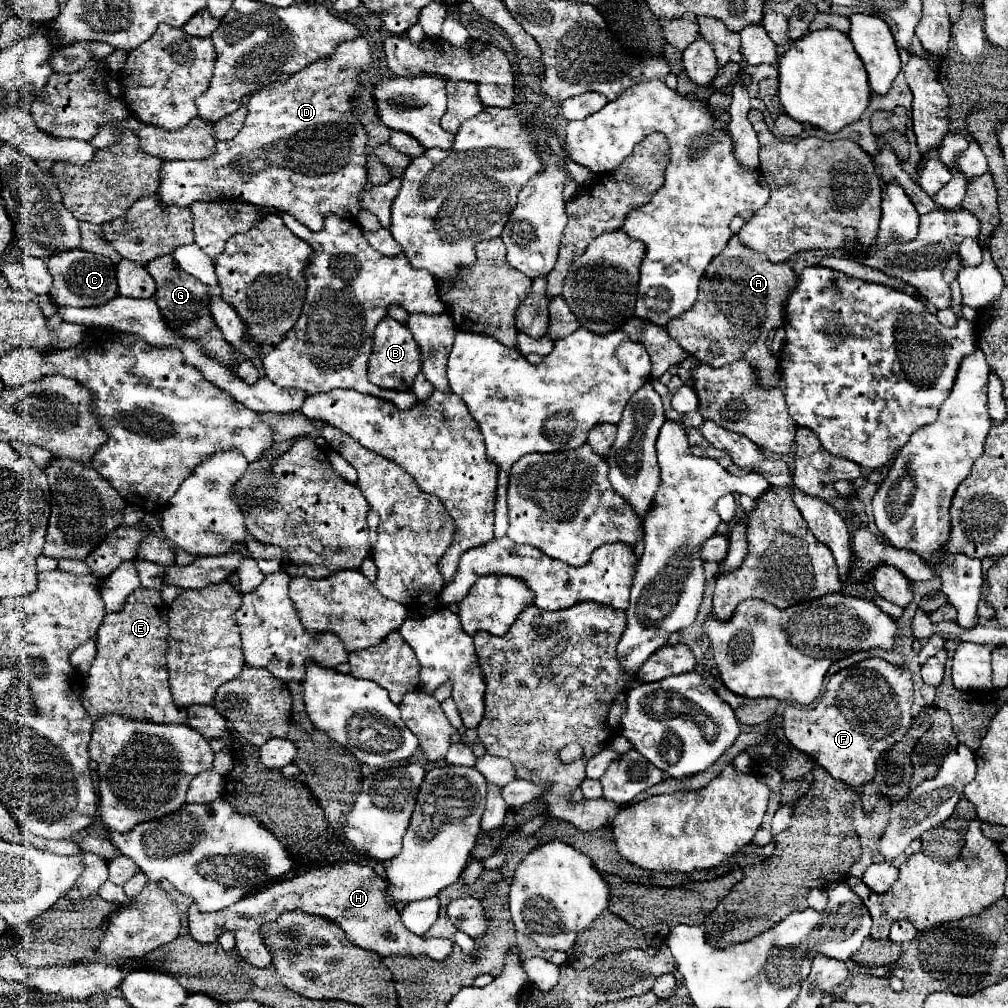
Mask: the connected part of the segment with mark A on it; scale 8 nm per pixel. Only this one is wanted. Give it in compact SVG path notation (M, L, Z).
M732 237L702 275L698 301L692 309L672 319L666 331L700 363L724 367L734 361L748 361L758 383L772 389L780 383L780 373L778 359L766 347L766 337L774 329L772 323L784 323L784 305L796 281L798 275L788 263L772 263Z

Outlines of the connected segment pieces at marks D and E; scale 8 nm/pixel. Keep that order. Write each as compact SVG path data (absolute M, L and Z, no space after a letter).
M360 37L360 39L354 39L354 41L348 41L348 43L342 43L342 47L336 49L336 55L334 57L328 57L328 59L322 59L320 63L312 63L308 65L306 69L298 71L292 75L292 81L284 83L284 85L278 85L278 83L270 83L270 85L264 85L260 87L256 93L250 95L248 99L248 117L244 121L244 127L240 129L240 133L230 139L230 141L218 141L218 147L216 147L216 153L206 159L206 161L166 161L162 163L162 169L160 169L160 187L158 187L158 199L164 207L188 207L192 201L196 199L220 199L220 197L234 197L234 199L242 199L242 201L248 201L252 205L260 205L260 207L278 207L280 211L286 211L290 213L294 219L298 219L300 223L304 223L310 231L320 231L320 227L324 227L324 219L332 213L340 219L354 219L358 215L358 211L362 209L360 205L360 193L366 189L366 183L368 183L368 169L366 169L366 145L368 145L368 133L364 129L362 123L356 121L356 113L354 113L354 93L360 89L360 77L366 75L370 71L370 65L372 65L374 57L372 57L372 47L370 43Z
M138 587L128 599L122 611L106 615L98 629L98 653L88 671L86 687L80 695L80 701L92 721L100 719L100 715L122 715L132 719L148 719L154 723L186 723L188 713L182 707L172 703L170 687L168 687L168 667L166 667L166 651L168 651L168 605L162 601L160 591Z

